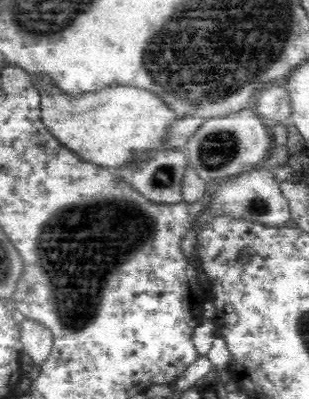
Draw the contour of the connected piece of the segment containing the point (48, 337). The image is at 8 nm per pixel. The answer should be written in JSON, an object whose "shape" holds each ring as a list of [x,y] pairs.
{"shape":[[[25,318],[19,326],[22,351],[27,352],[33,358],[36,367],[49,355],[53,334],[44,323],[31,318]]]}

